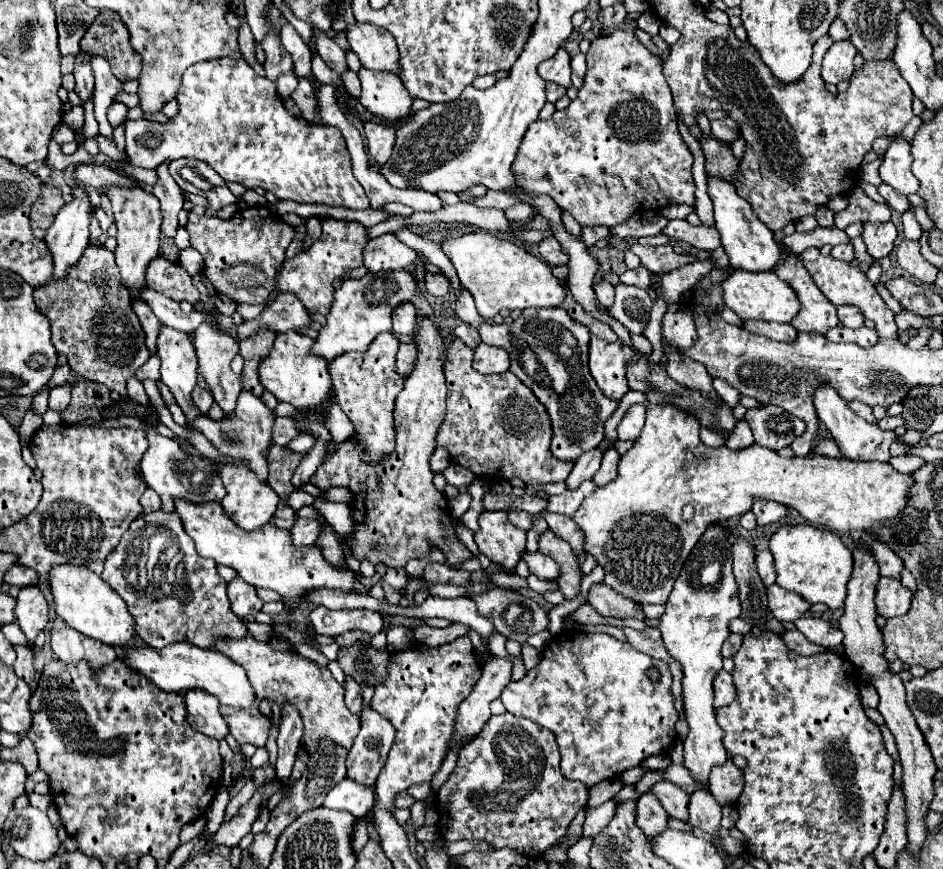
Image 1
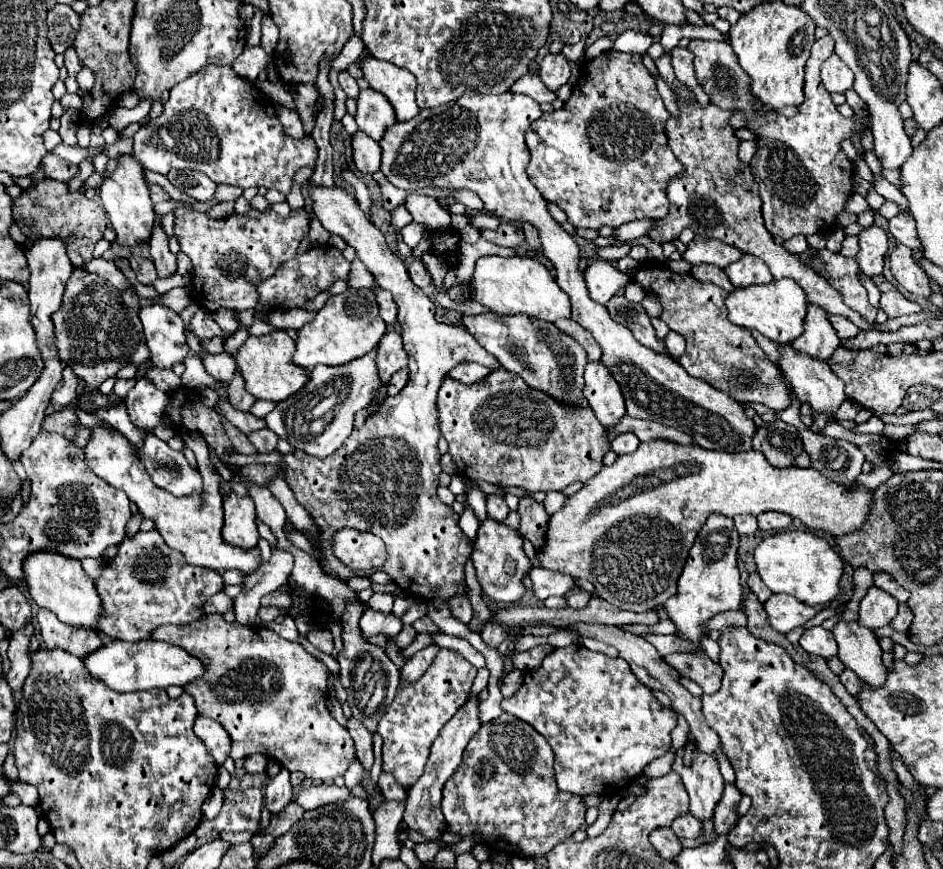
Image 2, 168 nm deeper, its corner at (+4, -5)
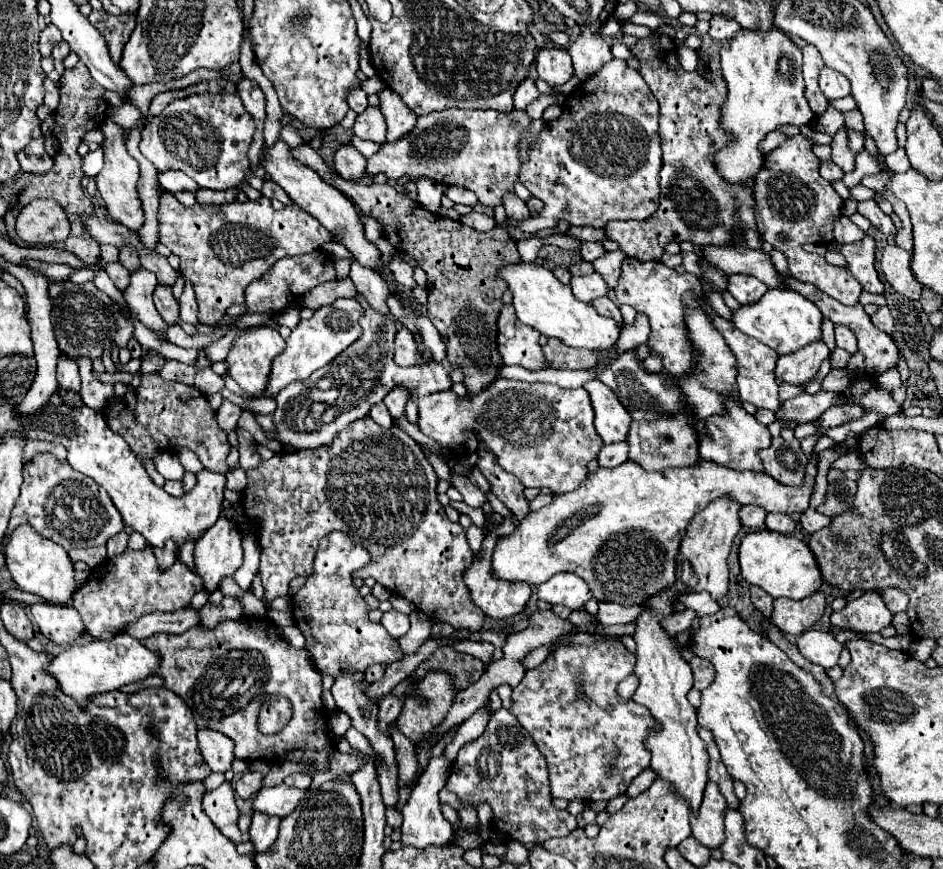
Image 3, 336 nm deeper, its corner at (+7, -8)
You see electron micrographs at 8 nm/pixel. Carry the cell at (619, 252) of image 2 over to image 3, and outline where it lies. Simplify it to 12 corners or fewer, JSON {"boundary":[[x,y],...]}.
{"boundary":[[581,242],[581,258],[593,262],[605,254],[599,242]]}

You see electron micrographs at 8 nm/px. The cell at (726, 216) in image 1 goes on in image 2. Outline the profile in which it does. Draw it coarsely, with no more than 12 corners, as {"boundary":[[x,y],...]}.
{"boundary":[[748,253],[724,271],[734,287],[772,281],[768,265]]}

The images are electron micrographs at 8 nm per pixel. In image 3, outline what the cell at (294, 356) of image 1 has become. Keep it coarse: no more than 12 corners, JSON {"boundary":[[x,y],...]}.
{"boundary":[[279,330],[241,332],[227,356],[229,376],[251,396],[269,380],[285,340]]}

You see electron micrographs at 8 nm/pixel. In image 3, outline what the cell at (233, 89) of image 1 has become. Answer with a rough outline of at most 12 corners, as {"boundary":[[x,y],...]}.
{"boundary":[[237,94],[173,100],[139,144],[159,172],[239,186],[255,122]]}

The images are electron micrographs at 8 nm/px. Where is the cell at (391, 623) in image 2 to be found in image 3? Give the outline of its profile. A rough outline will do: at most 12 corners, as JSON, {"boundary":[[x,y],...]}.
{"boundary":[[385,612],[381,624],[393,638],[409,630],[409,616]]}

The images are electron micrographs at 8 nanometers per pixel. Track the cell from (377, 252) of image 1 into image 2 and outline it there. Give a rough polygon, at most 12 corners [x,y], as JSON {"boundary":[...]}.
{"boundary":[[354,259],[348,285],[352,289],[370,289],[374,275]]}

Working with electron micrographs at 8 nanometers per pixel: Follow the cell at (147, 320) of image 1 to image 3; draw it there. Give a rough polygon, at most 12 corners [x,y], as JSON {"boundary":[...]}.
{"boundary":[[119,262],[107,264],[105,272],[119,290],[127,288],[129,272]]}

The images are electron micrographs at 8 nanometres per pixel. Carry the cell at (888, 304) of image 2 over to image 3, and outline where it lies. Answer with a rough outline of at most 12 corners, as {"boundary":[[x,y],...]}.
{"boundary":[[887,306],[871,316],[875,328],[891,334],[893,316]]}

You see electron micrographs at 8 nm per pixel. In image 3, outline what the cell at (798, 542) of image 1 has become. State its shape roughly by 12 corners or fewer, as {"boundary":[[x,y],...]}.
{"boundary":[[771,530],[741,538],[747,584],[803,600],[823,582],[809,546]]}

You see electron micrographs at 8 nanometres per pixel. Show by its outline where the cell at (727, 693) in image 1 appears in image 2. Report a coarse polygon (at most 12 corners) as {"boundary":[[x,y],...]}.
{"boundary":[[704,653],[663,657],[706,695],[720,689],[722,667]]}

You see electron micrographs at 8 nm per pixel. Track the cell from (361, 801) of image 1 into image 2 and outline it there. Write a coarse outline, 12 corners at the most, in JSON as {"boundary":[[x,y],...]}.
{"boundary":[[334,783],[314,785],[294,801],[304,809],[348,801],[352,793]]}

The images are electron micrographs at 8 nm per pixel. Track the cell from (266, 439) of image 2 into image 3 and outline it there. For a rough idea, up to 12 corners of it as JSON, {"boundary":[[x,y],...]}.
{"boundary":[[237,428],[239,466],[257,468],[261,458],[247,430]]}

